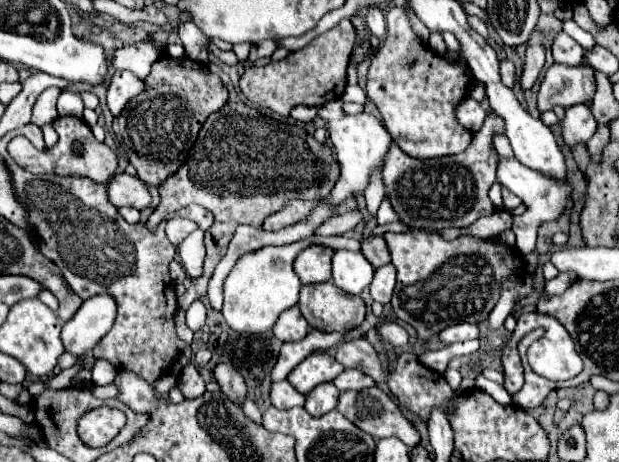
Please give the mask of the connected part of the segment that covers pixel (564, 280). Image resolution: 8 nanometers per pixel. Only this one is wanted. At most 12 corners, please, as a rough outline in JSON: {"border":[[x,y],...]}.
{"border":[[563,272],[545,280],[541,292],[563,294],[573,284],[575,274]]}

